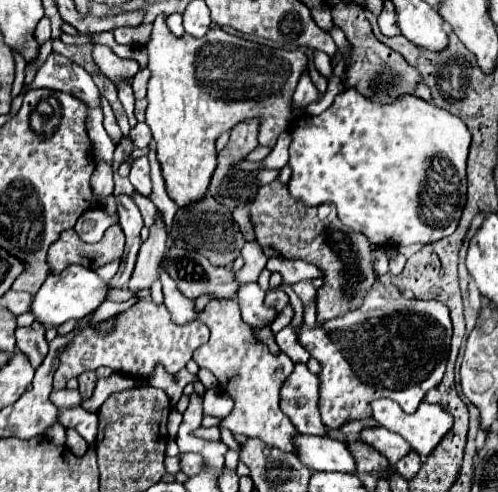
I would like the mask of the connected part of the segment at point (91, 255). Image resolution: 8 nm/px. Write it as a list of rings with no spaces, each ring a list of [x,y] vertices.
[[[119,224],[109,227],[98,243],[84,243],[74,229],[62,233],[62,237],[50,247],[48,265],[52,273],[64,271],[68,265],[82,265],[98,269],[123,256],[125,235]]]

